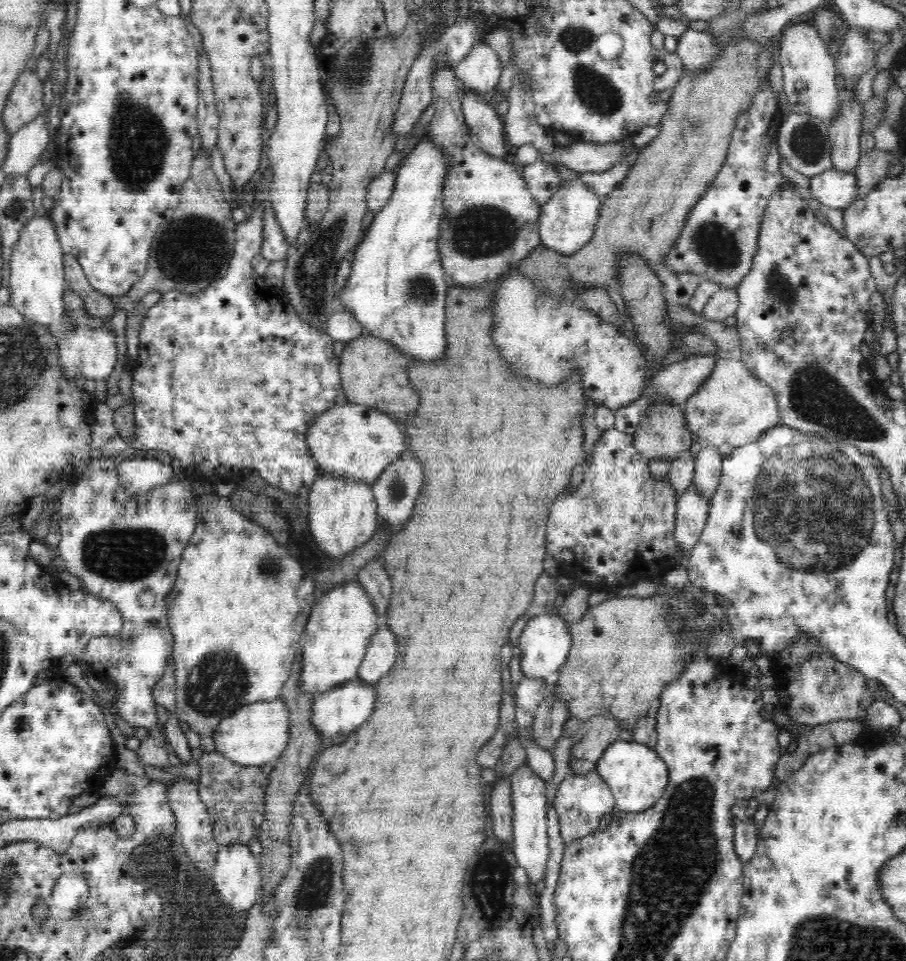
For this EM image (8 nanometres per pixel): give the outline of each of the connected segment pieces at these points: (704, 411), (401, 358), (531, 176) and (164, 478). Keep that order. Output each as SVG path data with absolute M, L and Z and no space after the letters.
M722 353L710 376L683 404L683 413L688 420L688 431L698 444L715 445L719 454L728 455L732 449L755 441L764 432L779 425L780 412L774 391L748 372L744 362L728 358Z
M360 336L346 343L343 349L339 356L340 378L348 402L368 405L399 422L414 413L419 405L419 396L408 376L413 362L410 356L372 336Z
M537 158L532 164L519 166L523 179L532 193L534 200L543 205L559 190L560 183L564 182L558 176L555 168L542 158Z
M148 457L124 459L120 463L119 480L130 493L149 492L150 489L172 480L172 467L168 463Z

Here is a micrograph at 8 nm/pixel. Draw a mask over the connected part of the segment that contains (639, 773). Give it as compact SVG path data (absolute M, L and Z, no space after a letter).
M620 738L616 739L612 744L609 744L604 751L604 754L597 760L596 772L600 774L600 779L608 784L612 790L615 806L619 812L643 812L648 808L652 808L664 794L664 790L669 784L669 773L667 764L659 757L659 753L648 748L646 744L640 744L636 741L624 741Z

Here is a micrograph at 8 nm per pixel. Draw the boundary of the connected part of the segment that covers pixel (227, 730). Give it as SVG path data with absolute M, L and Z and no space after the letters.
M281 698L242 706L233 712L232 716L220 720L220 724L216 726L212 734L215 750L224 754L227 759L248 767L273 764L289 741L289 713Z

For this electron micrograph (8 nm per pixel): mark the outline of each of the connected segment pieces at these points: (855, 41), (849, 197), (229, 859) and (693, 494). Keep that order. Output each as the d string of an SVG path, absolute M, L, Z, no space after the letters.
M850 28L844 46L839 50L839 58L835 60L835 72L844 80L858 81L874 66L874 43L868 39L865 31Z
M826 169L810 177L810 196L828 208L846 209L858 196L858 180L854 172Z
M237 843L220 847L211 874L220 900L230 908L250 910L257 904L261 874L250 846Z
M695 484L679 494L677 498L677 513L675 520L675 544L683 549L683 556L688 558L700 534L704 530L708 518L709 502L697 491Z

